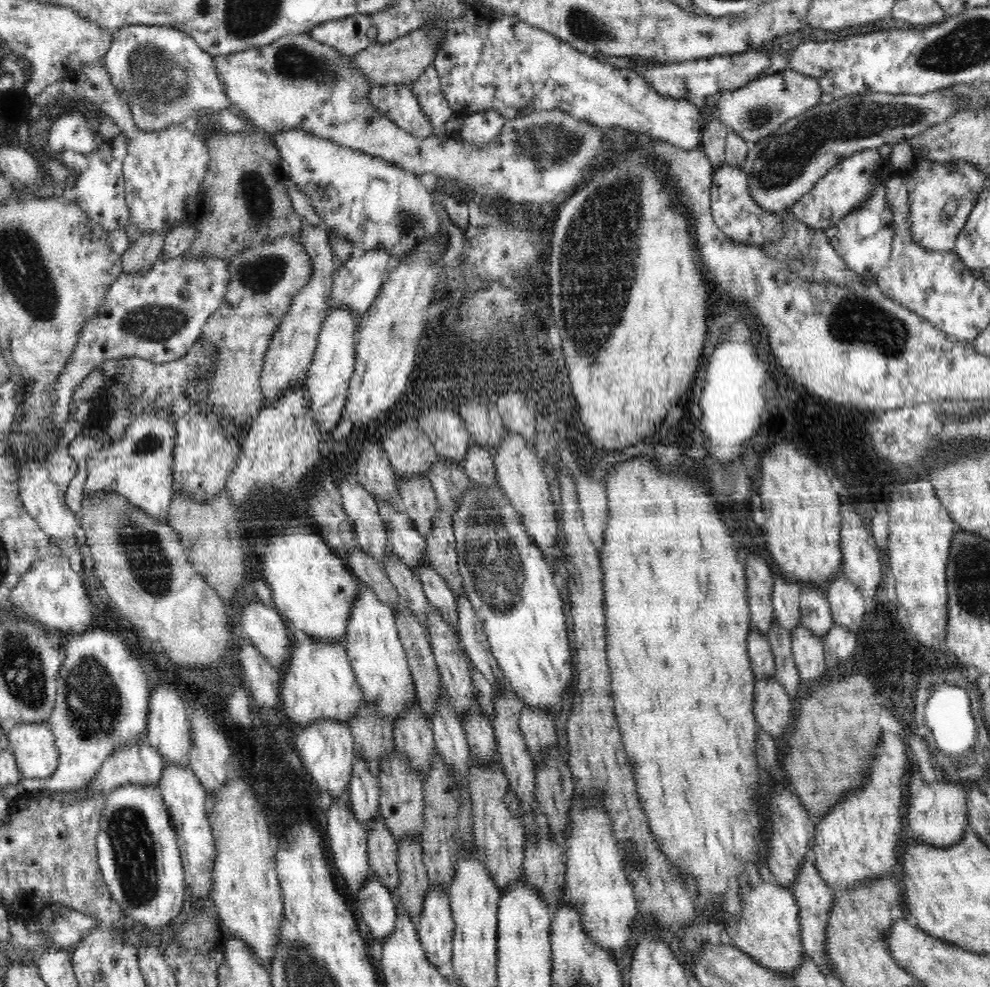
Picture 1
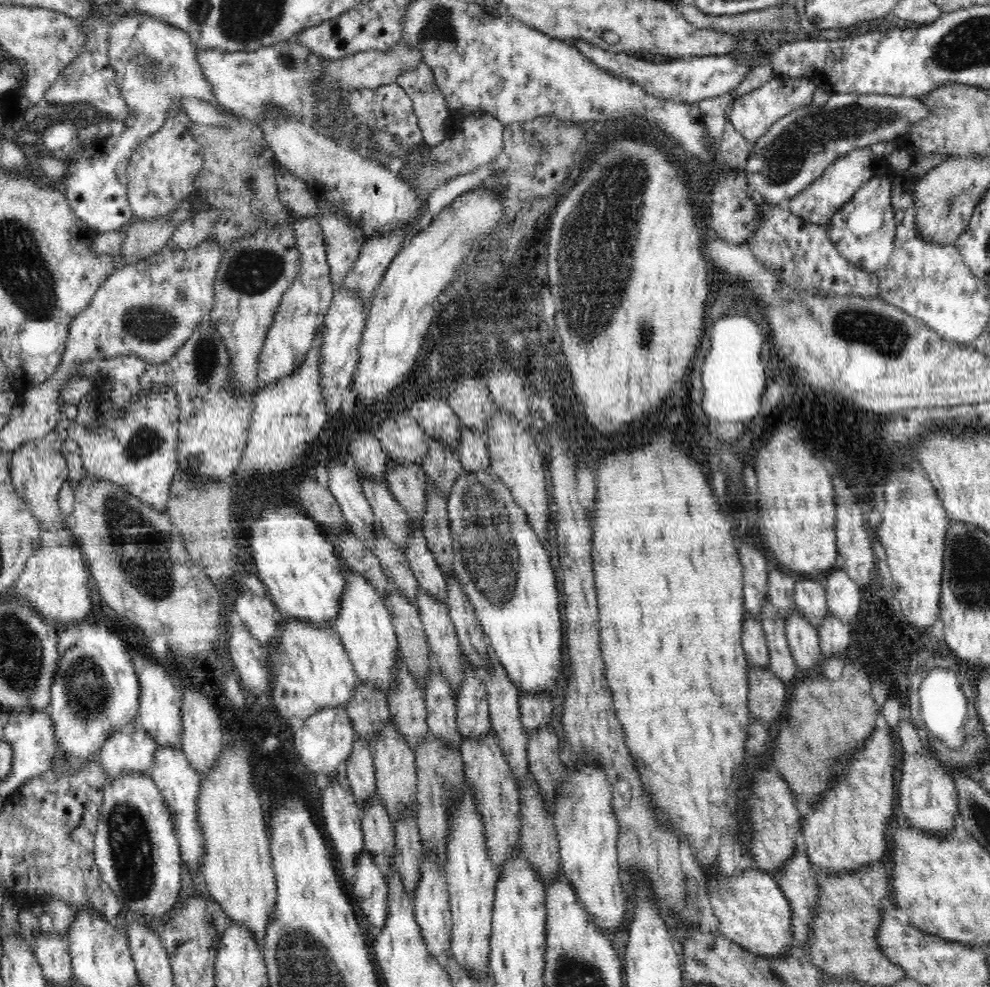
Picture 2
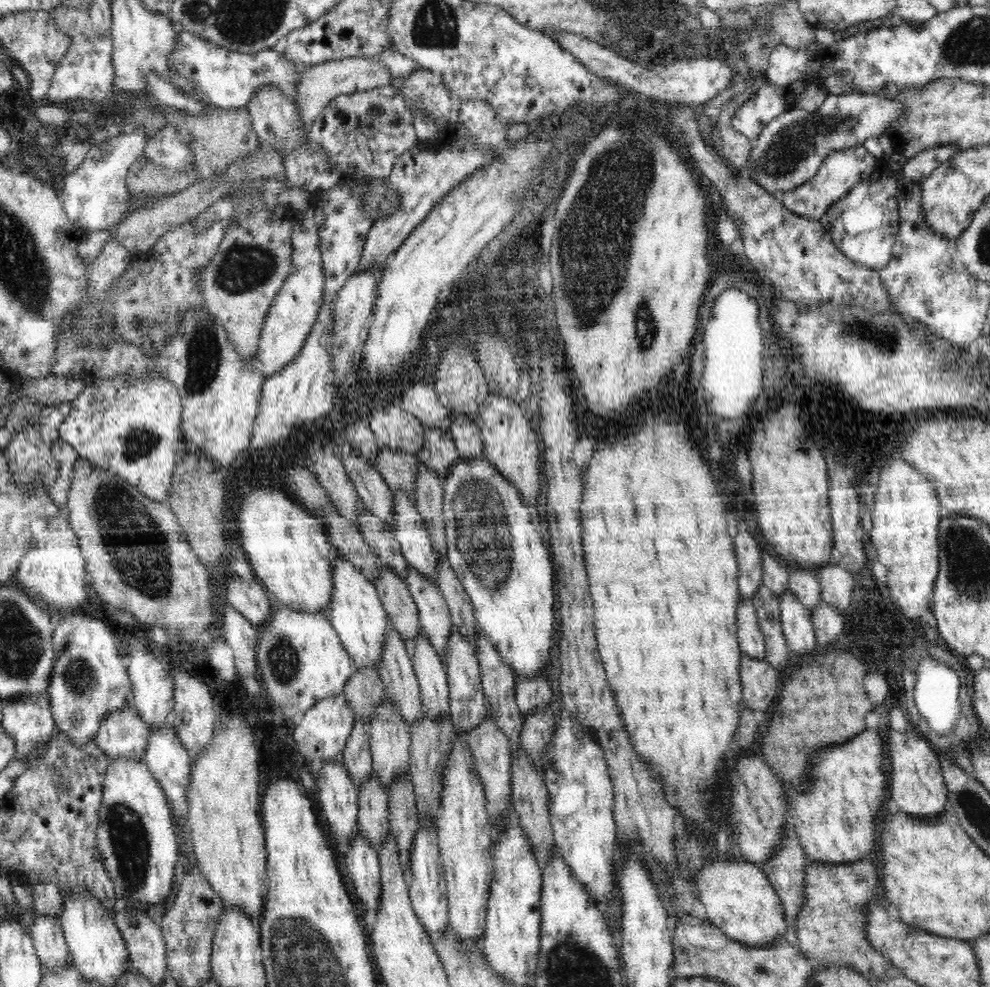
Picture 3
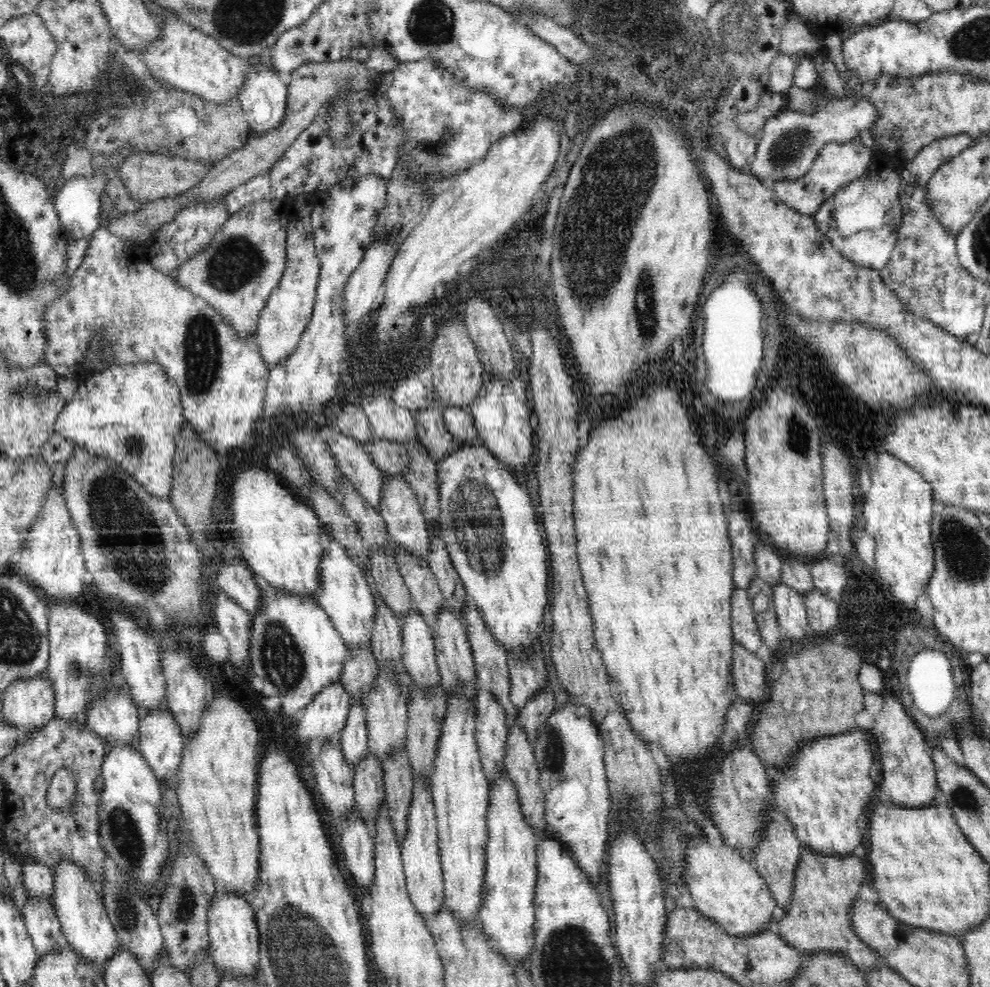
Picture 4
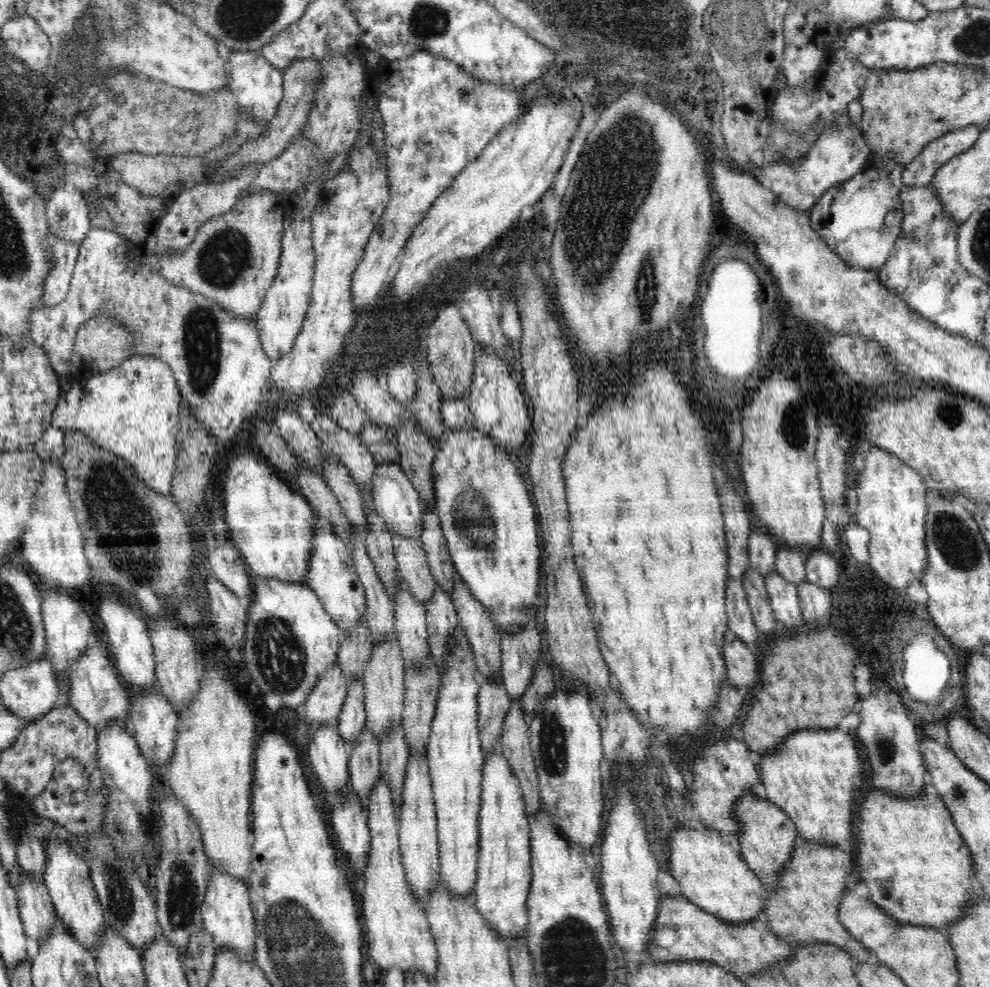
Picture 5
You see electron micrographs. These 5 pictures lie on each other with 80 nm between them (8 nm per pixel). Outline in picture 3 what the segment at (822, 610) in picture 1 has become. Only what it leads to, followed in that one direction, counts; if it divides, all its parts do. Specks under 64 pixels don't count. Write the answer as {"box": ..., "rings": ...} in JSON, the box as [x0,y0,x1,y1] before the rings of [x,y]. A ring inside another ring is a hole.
{"box":[789,567,823,612],"rings":[[[789,567],[789,588],[809,612],[823,600],[818,579],[812,570]]]}

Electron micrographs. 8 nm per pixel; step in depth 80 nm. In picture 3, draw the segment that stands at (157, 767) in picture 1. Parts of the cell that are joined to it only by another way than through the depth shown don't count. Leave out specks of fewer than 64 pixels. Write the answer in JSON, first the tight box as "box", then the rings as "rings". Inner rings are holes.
{"box":[95,706,149,761],"rings":[[[125,706],[105,714],[97,735],[95,736],[98,747],[106,753],[106,757],[113,761],[120,757],[130,757],[134,761],[145,758],[145,748],[147,745],[147,736],[149,735],[149,726],[142,721],[140,713],[136,711],[136,707]]]}

